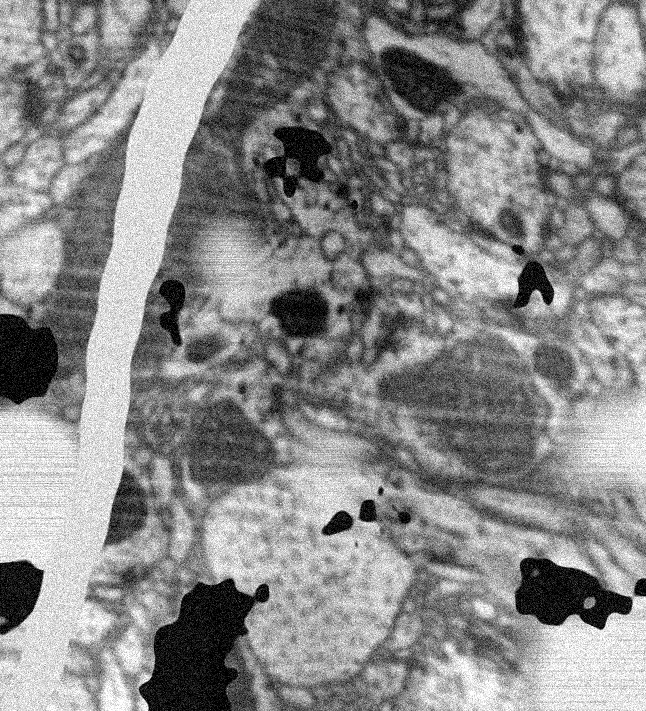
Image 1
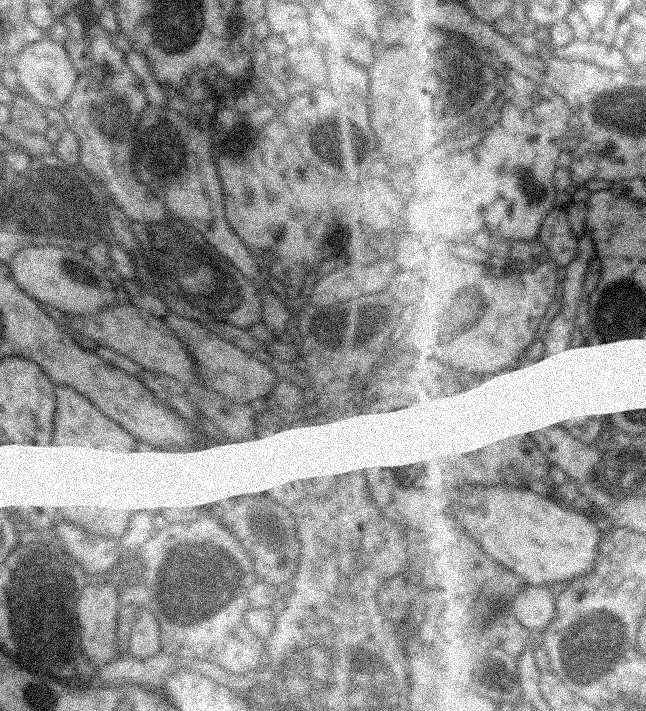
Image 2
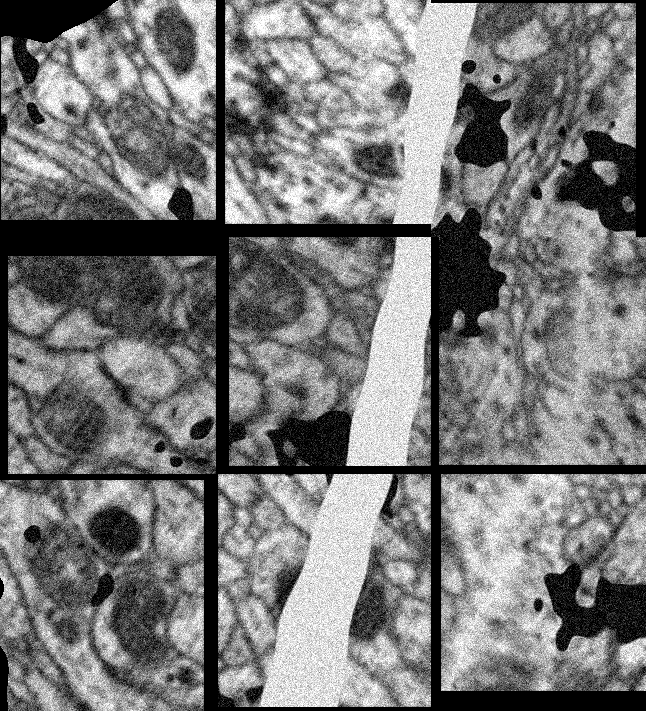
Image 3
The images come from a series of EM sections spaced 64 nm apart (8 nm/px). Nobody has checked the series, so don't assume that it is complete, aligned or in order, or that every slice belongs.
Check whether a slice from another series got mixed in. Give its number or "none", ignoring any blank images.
1

